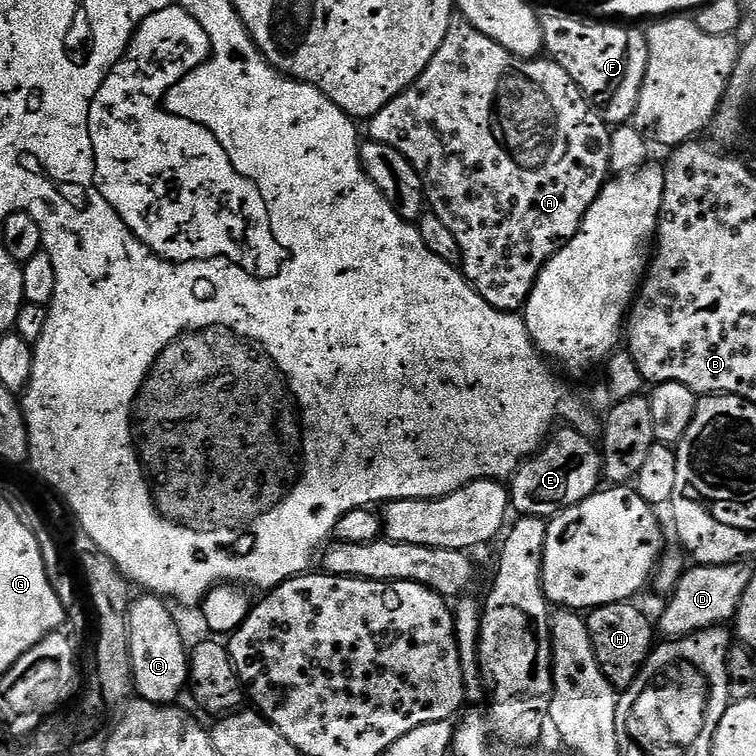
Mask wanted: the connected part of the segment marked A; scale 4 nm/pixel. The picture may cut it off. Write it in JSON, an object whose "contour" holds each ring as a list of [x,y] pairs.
{"contour":[[[463,18],[453,19],[442,46],[438,46],[438,54],[430,58],[426,70],[422,70],[419,78],[406,90],[402,90],[398,98],[386,102],[386,106],[382,106],[382,110],[378,110],[378,114],[374,114],[367,121],[366,128],[367,139],[394,146],[394,150],[398,150],[398,154],[402,154],[402,158],[406,158],[410,166],[418,170],[427,207],[438,218],[442,218],[442,222],[446,222],[450,234],[454,234],[454,239],[458,241],[464,277],[483,300],[503,312],[519,313],[523,309],[542,266],[563,244],[574,238],[574,234],[578,234],[584,215],[590,210],[610,176],[610,125],[597,114],[582,90],[578,90],[574,78],[570,78],[570,74],[566,74],[566,70],[562,70],[562,66],[558,66],[551,58],[523,60],[522,57],[515,56]]]}

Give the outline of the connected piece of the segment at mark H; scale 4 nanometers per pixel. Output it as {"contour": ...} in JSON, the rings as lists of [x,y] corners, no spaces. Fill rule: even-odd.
{"contour":[[[632,602],[603,604],[601,608],[591,609],[586,616],[590,642],[593,643],[598,665],[601,666],[602,674],[606,674],[612,687],[617,690],[628,688],[636,681],[641,666],[648,661],[648,656],[658,640],[653,621],[651,624],[647,614],[634,605]]]}

